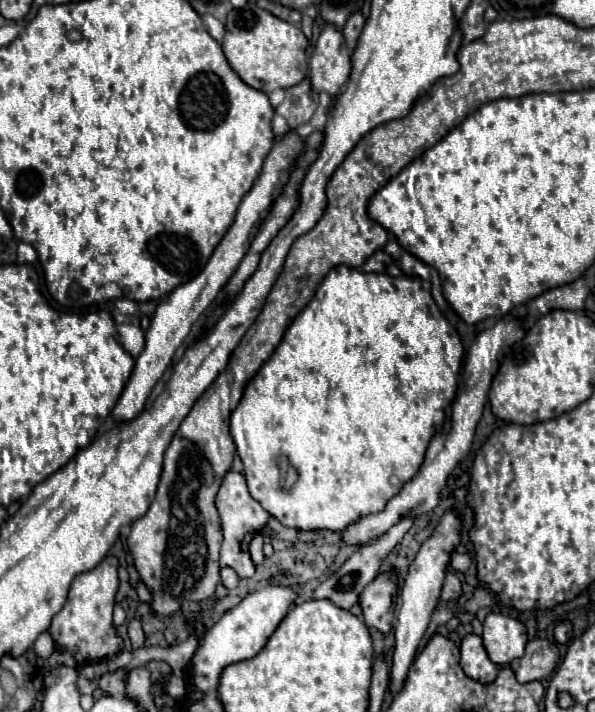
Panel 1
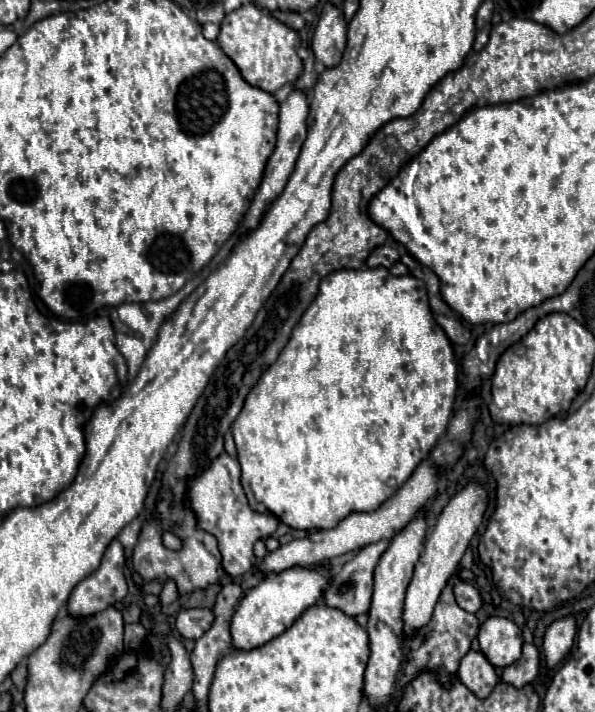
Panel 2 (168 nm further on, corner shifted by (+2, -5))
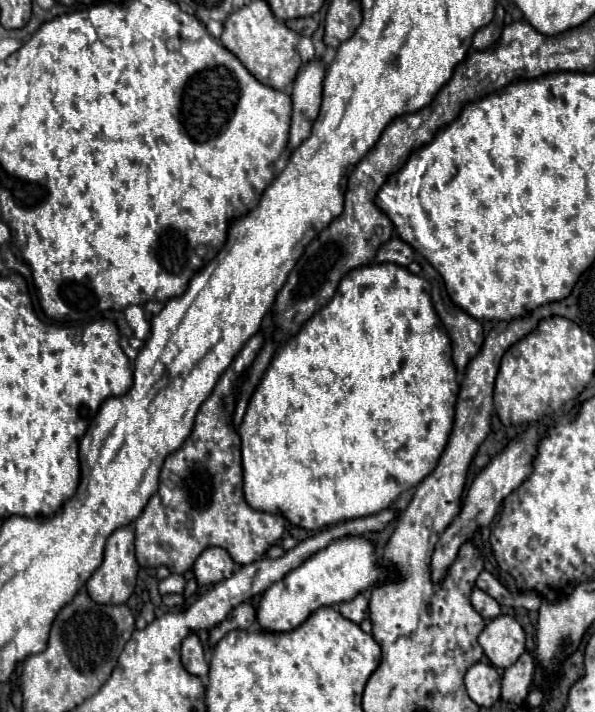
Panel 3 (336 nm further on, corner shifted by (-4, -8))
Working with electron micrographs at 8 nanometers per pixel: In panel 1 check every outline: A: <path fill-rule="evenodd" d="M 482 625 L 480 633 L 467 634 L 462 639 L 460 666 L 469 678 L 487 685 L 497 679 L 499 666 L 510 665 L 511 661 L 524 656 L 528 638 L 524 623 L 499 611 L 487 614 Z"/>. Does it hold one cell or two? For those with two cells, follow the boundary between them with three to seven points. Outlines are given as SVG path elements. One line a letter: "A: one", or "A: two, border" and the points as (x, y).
A: two, border (479, 633), (486, 654), (499, 665)

